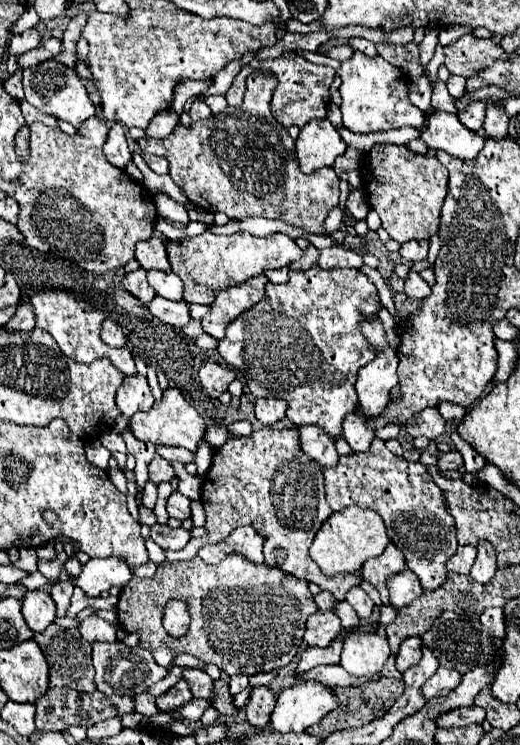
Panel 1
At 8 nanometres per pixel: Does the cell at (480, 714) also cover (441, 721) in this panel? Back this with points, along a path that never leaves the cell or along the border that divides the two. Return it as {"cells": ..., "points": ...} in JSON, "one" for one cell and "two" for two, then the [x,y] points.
{"cells":"one","points":[[470,719]]}

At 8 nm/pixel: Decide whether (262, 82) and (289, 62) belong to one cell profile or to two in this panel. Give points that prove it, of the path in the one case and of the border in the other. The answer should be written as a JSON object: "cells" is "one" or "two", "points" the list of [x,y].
{"cells":"two","points":[[243,102],[248,77],[251,77],[255,72],[268,72],[273,75],[273,78],[277,79],[276,88],[271,96],[271,109]]}

